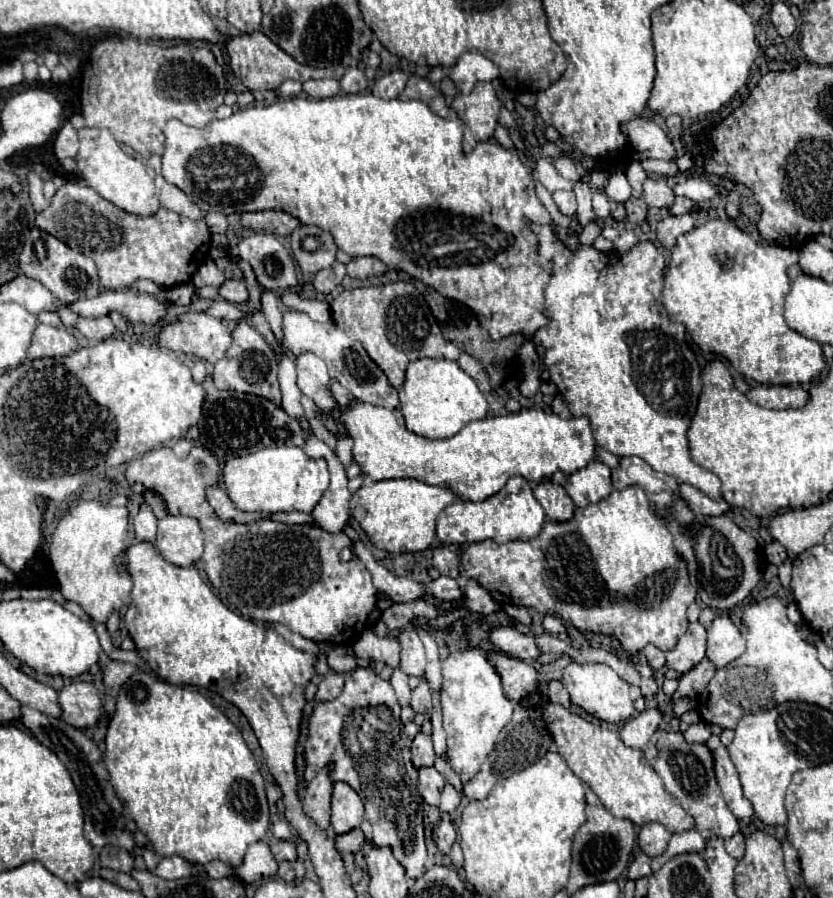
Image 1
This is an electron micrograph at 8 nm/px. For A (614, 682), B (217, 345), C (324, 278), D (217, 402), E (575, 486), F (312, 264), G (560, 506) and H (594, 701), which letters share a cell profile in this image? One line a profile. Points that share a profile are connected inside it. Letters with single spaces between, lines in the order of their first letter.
A H
B
C
D
E
F
G

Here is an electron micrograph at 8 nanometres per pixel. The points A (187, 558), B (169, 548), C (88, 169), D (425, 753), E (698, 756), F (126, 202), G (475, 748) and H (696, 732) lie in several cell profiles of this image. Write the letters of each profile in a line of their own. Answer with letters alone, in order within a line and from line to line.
A B
C F
D
E
G
H

